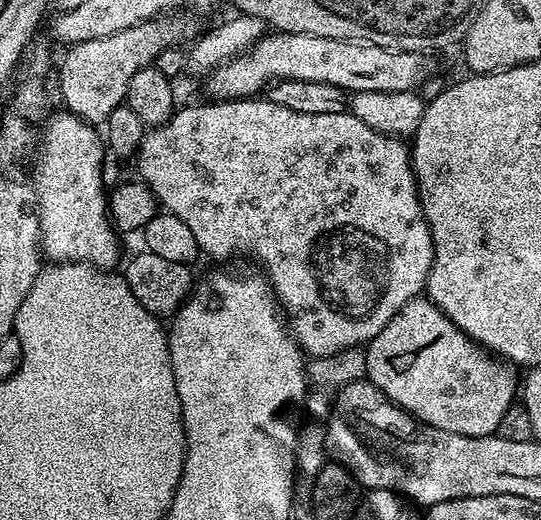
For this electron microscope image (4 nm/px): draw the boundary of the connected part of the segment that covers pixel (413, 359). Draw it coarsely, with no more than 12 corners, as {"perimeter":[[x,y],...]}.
{"perimeter":[[429,298],[365,345],[415,421],[495,435],[520,376]]}

